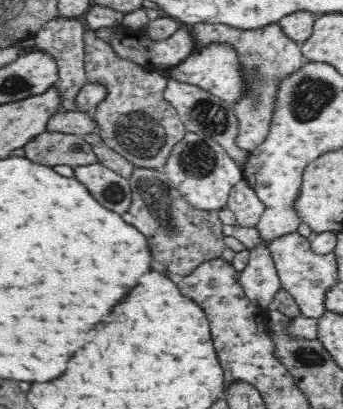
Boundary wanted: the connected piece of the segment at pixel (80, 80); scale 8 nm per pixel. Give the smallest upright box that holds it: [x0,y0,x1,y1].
[34,18,88,111]

